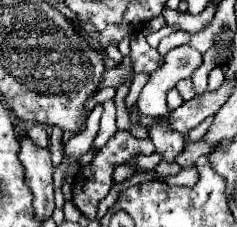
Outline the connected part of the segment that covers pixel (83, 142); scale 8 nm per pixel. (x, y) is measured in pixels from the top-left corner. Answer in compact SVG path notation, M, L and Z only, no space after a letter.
M96 104L94 110L90 112L88 116L88 122L86 122L86 128L70 138L64 146L64 160L68 160L70 164L72 162L78 162L82 154L86 154L90 148L92 148L92 142L96 138L96 132L98 132L98 122L100 122L100 116L102 116L102 104Z

